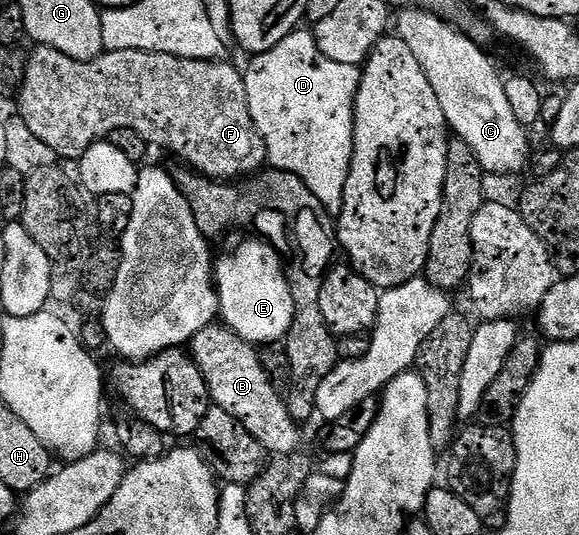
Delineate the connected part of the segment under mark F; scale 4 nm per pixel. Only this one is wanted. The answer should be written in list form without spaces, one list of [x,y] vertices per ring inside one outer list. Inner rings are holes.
[[[36,45],[34,49],[35,51],[30,51],[25,68],[25,80],[17,95],[17,103],[19,102],[17,116],[21,120],[25,120],[29,132],[33,132],[33,136],[37,136],[37,140],[41,140],[41,144],[49,144],[49,148],[53,148],[56,159],[72,158],[72,160],[78,160],[94,142],[107,140],[115,129],[129,128],[133,129],[134,132],[139,132],[152,147],[160,146],[161,149],[176,154],[179,157],[178,161],[184,166],[190,166],[195,173],[204,174],[206,178],[215,178],[219,182],[242,180],[264,169],[267,162],[267,149],[261,136],[255,130],[253,116],[249,112],[249,96],[245,96],[244,71],[240,67],[238,70],[237,67],[230,66],[227,62],[219,62],[220,60],[193,60],[192,58],[169,56],[161,52],[145,52],[144,50],[109,50],[99,58],[82,62],[81,60],[73,60],[73,56],[65,56],[65,52],[57,52],[57,48]]]

